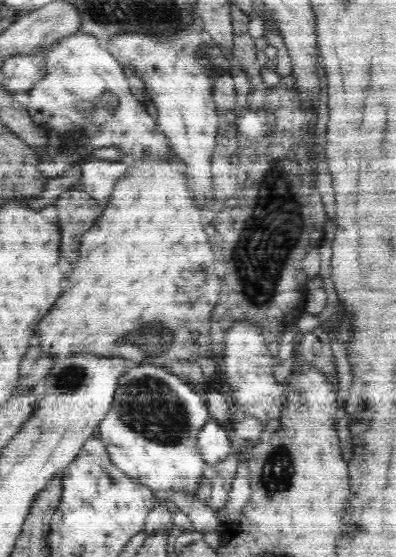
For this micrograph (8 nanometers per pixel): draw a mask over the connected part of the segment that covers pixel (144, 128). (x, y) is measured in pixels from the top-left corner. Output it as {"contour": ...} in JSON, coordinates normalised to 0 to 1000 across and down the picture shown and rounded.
{"contour":[[[184,57],[134,74],[104,95],[111,135],[68,165],[68,197],[81,217],[119,239],[119,262],[93,275],[104,287],[93,296],[114,320],[167,314],[174,300],[189,305],[189,291],[220,285],[235,269],[260,264],[303,269],[326,293],[364,273],[444,284],[419,241],[399,230],[389,203],[338,169],[308,115],[265,93],[240,66]]]}

